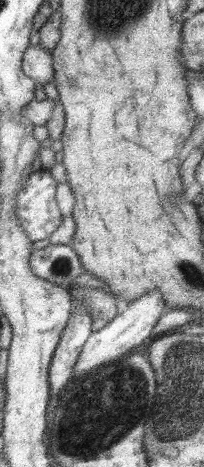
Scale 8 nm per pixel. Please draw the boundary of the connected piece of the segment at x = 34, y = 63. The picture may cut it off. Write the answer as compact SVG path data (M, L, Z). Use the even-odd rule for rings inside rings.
M39 43L36 45L28 45L24 49L21 57L21 70L34 83L41 86L46 82L52 82L53 66L52 53L48 49L44 49Z

